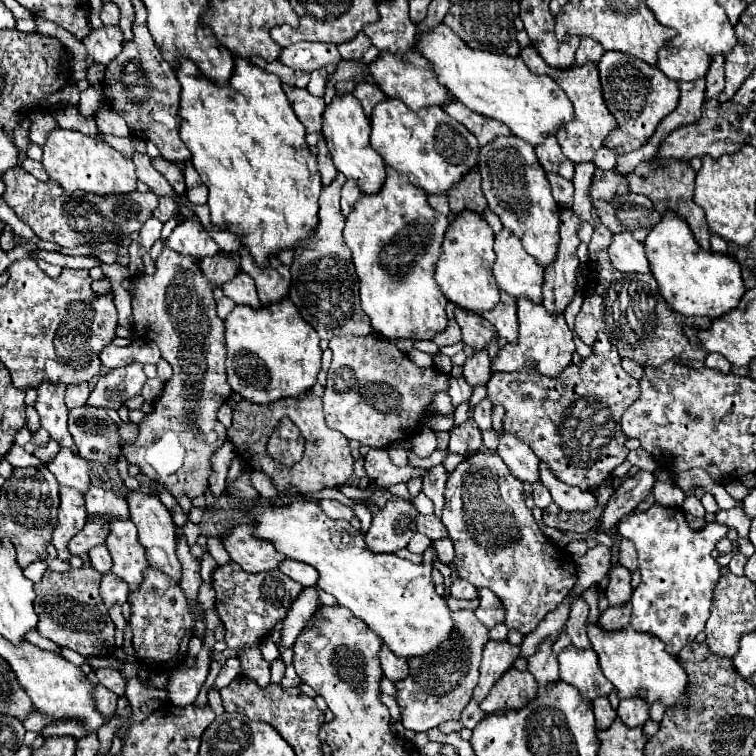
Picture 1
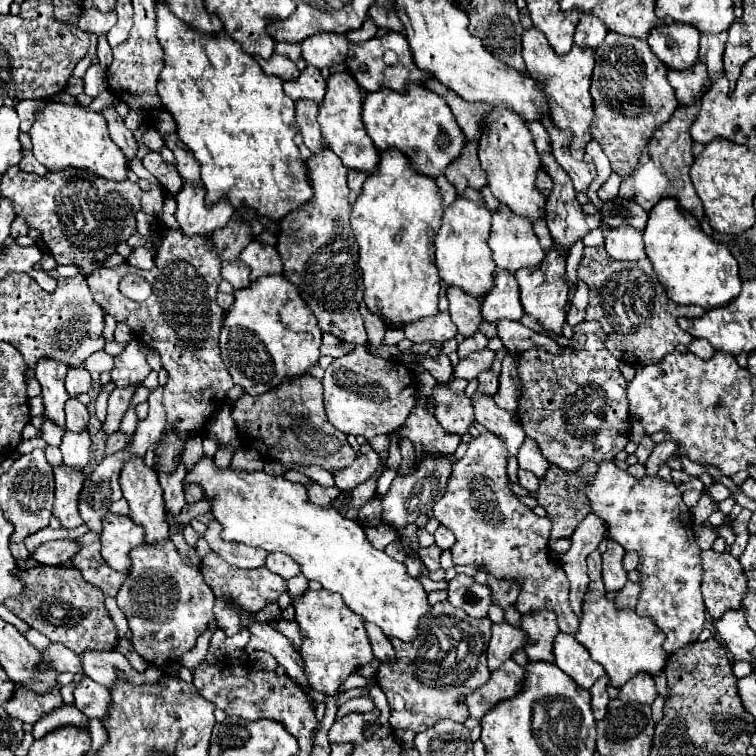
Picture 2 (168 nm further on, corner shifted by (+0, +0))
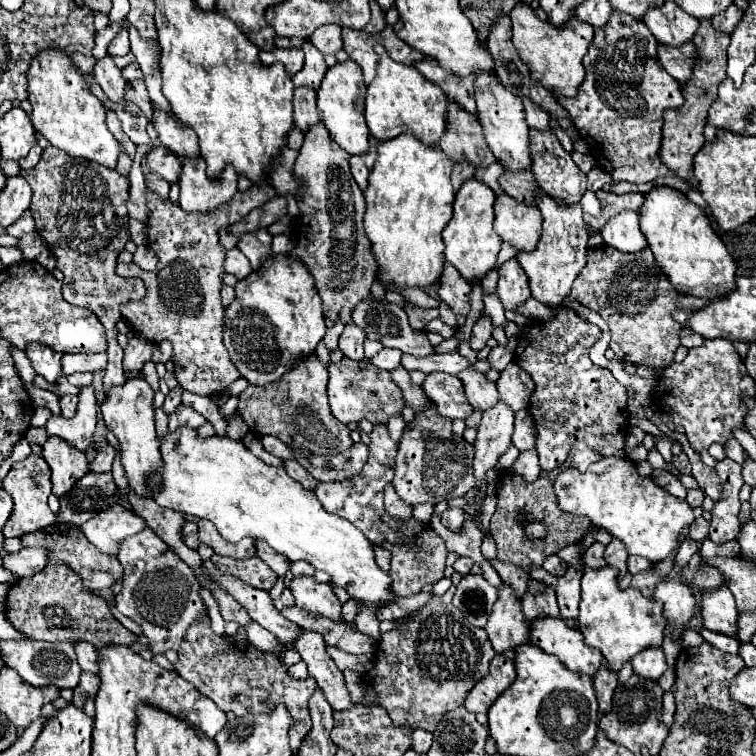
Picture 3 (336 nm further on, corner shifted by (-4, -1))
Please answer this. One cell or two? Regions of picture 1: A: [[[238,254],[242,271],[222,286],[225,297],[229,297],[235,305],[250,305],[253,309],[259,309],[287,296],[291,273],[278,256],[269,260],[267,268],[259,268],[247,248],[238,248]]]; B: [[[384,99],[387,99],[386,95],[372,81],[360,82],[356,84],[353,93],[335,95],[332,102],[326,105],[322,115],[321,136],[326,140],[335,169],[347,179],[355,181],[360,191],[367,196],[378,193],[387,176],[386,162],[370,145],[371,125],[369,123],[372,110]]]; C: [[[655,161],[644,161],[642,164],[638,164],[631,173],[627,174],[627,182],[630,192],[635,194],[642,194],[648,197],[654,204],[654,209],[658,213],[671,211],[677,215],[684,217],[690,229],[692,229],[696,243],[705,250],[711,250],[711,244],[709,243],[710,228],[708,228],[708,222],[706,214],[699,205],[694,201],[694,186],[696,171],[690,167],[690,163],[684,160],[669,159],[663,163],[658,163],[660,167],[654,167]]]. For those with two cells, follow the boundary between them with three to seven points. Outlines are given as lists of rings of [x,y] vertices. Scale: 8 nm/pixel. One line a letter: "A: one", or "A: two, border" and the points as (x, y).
A: two, border (241, 272), (245, 272), (254, 281), (257, 297), (261, 305)
B: two, border (353, 93), (353, 96), (360, 103), (363, 112), (368, 117)
C: one

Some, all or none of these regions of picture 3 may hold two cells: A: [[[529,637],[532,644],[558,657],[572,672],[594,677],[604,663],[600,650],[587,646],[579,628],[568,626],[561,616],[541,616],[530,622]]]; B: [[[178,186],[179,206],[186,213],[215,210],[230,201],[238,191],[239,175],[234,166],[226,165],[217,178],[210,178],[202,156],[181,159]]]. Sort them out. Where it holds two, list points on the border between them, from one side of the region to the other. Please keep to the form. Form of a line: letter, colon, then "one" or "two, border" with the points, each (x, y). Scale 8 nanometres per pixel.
A: one
B: one

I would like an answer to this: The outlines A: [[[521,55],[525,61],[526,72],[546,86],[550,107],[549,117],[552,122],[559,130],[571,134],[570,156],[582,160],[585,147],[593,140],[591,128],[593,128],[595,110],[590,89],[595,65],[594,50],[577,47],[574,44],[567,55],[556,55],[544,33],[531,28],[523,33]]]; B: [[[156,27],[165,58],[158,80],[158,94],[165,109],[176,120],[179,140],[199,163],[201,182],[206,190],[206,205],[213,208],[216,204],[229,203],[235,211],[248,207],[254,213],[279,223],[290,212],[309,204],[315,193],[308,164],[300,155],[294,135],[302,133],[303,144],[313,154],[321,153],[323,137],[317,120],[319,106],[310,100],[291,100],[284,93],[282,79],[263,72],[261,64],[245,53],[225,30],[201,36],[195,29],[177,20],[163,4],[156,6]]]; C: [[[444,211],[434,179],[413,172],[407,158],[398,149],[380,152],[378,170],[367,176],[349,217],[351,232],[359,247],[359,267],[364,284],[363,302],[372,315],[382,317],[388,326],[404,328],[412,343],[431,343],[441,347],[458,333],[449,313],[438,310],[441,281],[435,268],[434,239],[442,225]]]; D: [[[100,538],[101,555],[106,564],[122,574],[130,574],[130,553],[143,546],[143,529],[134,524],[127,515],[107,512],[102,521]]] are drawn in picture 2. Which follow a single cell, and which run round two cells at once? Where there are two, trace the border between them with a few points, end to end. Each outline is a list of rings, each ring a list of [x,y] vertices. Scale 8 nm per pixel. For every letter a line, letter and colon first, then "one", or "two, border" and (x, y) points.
A: one
B: two, border (295, 102), (294, 117), (299, 131)
C: two, border (438, 311), (434, 316), (425, 316), (413, 320), (402, 327)
D: one

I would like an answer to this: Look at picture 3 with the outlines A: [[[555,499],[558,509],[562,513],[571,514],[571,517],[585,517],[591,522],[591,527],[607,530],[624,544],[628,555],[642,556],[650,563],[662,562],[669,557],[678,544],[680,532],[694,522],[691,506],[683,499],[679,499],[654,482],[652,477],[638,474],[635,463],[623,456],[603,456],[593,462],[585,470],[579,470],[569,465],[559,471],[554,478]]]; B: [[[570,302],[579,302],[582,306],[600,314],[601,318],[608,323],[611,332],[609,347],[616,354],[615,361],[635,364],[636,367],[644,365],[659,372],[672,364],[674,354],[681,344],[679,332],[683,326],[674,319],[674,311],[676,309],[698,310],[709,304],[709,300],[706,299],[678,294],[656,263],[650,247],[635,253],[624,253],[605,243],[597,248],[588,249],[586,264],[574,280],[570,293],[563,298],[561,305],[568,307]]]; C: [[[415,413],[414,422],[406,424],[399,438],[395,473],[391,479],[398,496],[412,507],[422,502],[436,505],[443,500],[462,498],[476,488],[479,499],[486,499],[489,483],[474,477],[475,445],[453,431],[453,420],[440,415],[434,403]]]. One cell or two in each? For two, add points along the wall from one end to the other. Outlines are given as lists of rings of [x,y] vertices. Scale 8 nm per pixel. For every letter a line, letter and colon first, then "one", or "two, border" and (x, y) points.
A: one
B: one
C: one

